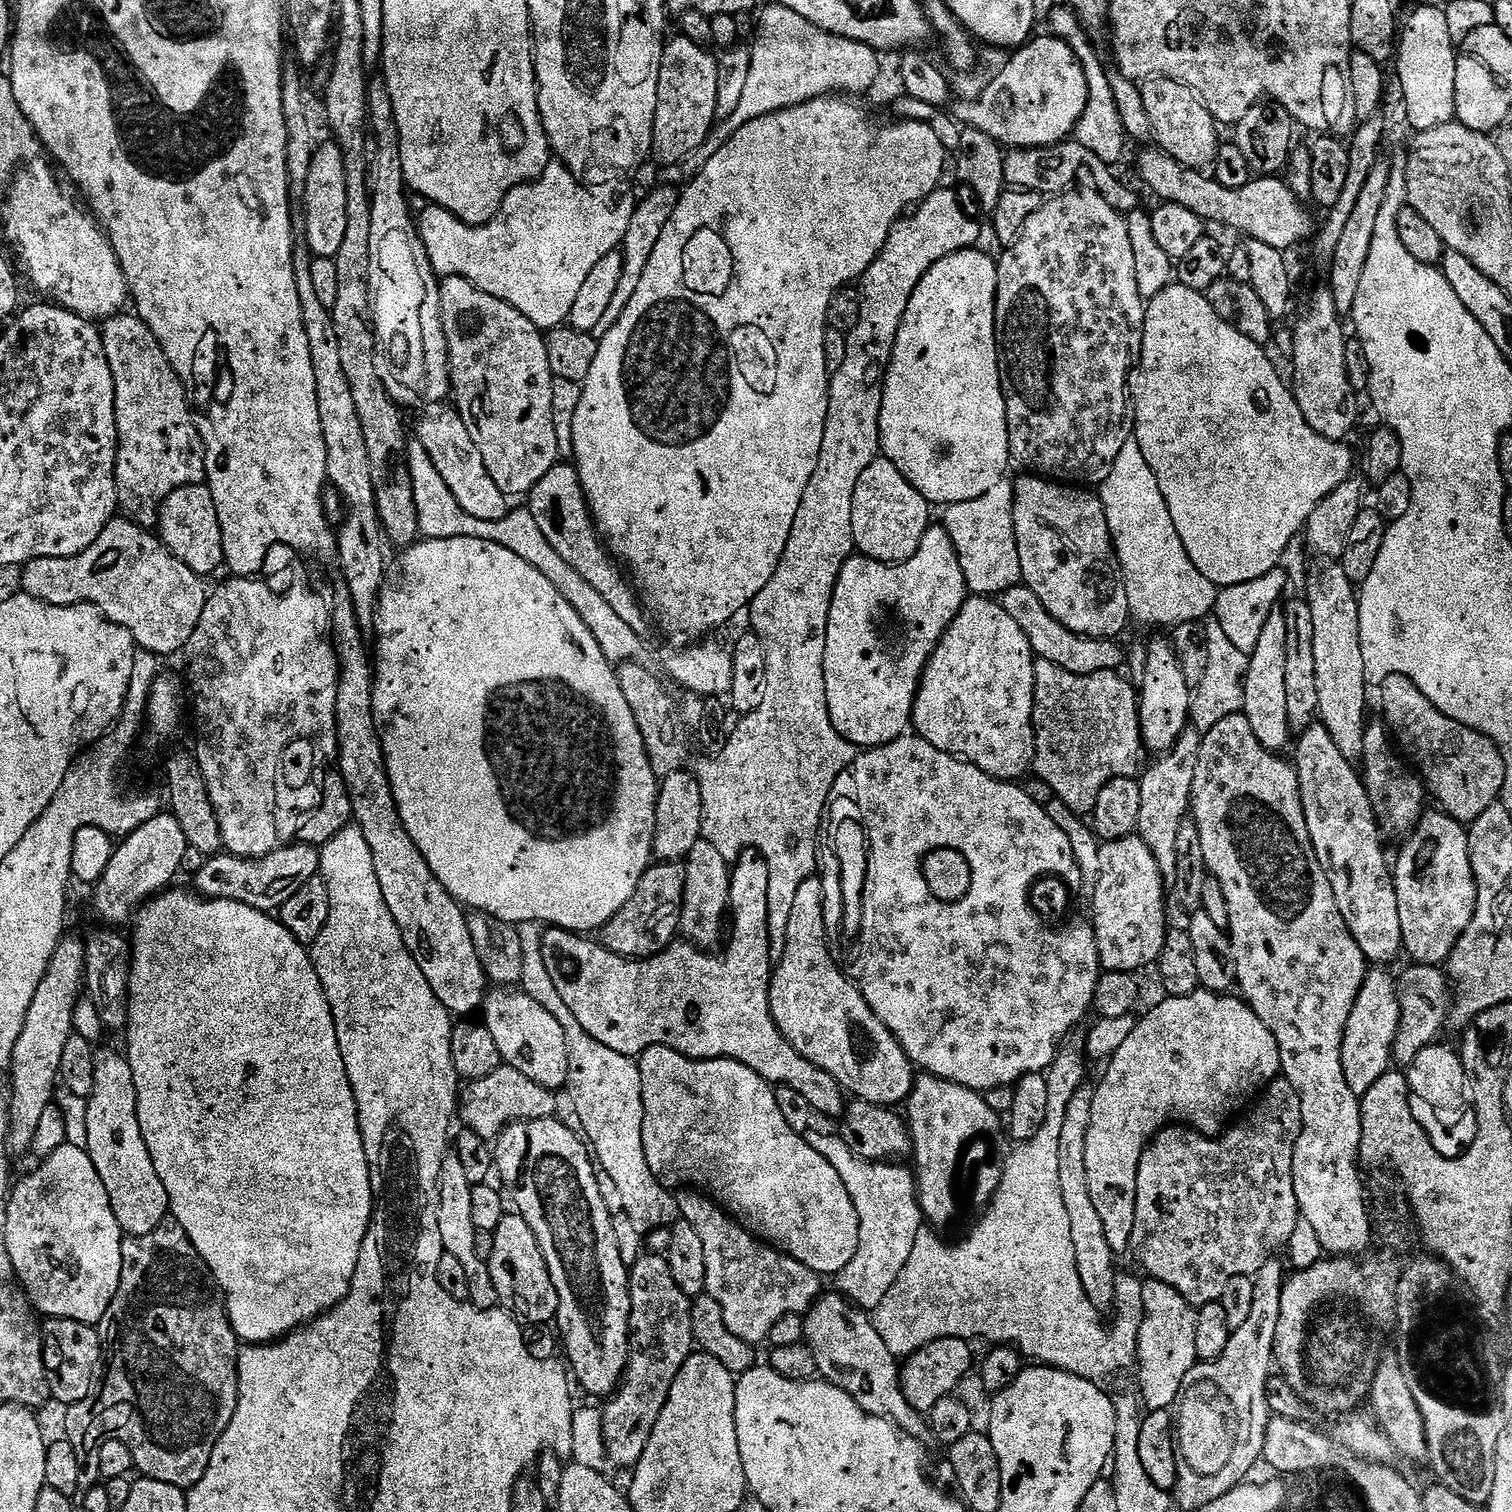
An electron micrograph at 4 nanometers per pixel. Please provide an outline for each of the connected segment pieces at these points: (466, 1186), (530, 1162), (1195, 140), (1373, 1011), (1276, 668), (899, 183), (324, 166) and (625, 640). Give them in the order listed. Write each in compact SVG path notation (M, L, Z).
M455 1154L445 1157L439 1174L439 1186L438 1230L442 1234L444 1251L454 1255L454 1258L457 1258L458 1262L461 1262L462 1266L466 1268L470 1281L469 1303L472 1303L480 1312L493 1311L499 1305L500 1300L490 1276L487 1261L480 1259L474 1249L477 1230L471 1217L472 1184L469 1182L466 1170L462 1167L461 1159Z
M549 1118L547 1120L517 1120L515 1124L509 1124L507 1128L504 1129L503 1132L500 1133L499 1136L496 1137L494 1141L494 1168L495 1171L498 1173L500 1172L500 1180L499 1183L503 1185L506 1189L508 1187L507 1195L510 1197L512 1195L512 1200L516 1203L515 1211L518 1215L525 1220L525 1222L530 1226L530 1230L534 1230L534 1238L538 1238L538 1246L542 1250L542 1254L546 1258L546 1266L550 1270L550 1278L554 1282L554 1290L558 1290L558 1310L556 1311L556 1319L554 1321L555 1327L558 1329L558 1336L559 1339L562 1341L562 1348L568 1351L568 1360L567 1363L570 1365L570 1372L571 1375L574 1377L575 1383L577 1385L580 1384L582 1387L585 1388L586 1391L589 1392L592 1396L604 1396L603 1398L608 1398L615 1393L616 1389L619 1388L621 1380L624 1378L624 1369L628 1367L628 1327L630 1326L630 1294L628 1293L628 1274L629 1268L622 1262L622 1254L618 1254L618 1242L614 1242L614 1226L612 1225L612 1218L613 1213L608 1212L606 1210L606 1202L602 1202L602 1194L598 1194L598 1178L596 1177L598 1168L597 1165L594 1163L593 1157L590 1155L590 1148L587 1143L579 1135L578 1137L575 1136L574 1133L571 1132L570 1129L567 1128L564 1124L559 1124L559 1119L556 1118Z
M1154 76L1143 81L1140 93L1146 114L1150 118L1152 136L1160 143L1157 144L1159 151L1165 152L1187 168L1207 169L1207 164L1209 167L1216 159L1222 137L1216 133L1218 122L1204 105L1204 101L1196 95L1196 91L1176 80L1168 80L1165 76Z
M1373 967L1364 977L1362 990L1358 990L1354 1010L1350 1010L1342 1038L1342 1074L1346 1074L1346 1083L1356 1096L1364 1096L1366 1090L1370 1090L1370 1086L1374 1086L1374 1082L1378 1082L1378 1078L1390 1070L1394 1038L1398 1038L1400 1021L1396 981L1397 977L1391 976L1388 970Z
M1277 606L1266 621L1258 646L1248 657L1248 669L1244 679L1244 707L1242 715L1250 722L1254 738L1270 751L1280 754L1290 737L1286 718L1286 614Z
M833 94L833 95L830 95L830 96L820 96L820 97L819 97L819 99L817 99L817 100L810 100L810 101L808 101L808 103L807 103L807 104L799 104L799 105L798 105L798 106L794 106L794 107L793 107L793 108L784 108L784 109L782 109L782 111L781 111L781 112L771 112L771 113L770 113L770 114L766 114L766 115L765 115L765 116L763 116L763 117L762 117L762 118L754 118L754 122L746 122L746 126L742 126L742 130L738 130L738 131L737 131L737 132L736 132L736 133L734 133L734 135L733 135L733 136L731 136L731 137L730 137L730 138L729 138L729 139L728 139L728 141L727 141L727 142L726 142L726 143L725 143L725 144L724 144L724 145L723 145L723 146L722 146L722 150L718 150L718 151L717 151L717 152L715 152L715 154L713 154L713 156L712 156L712 157L710 157L710 158L709 158L709 160L707 160L707 162L706 162L706 163L704 163L704 165L703 165L703 166L702 166L702 170L701 170L701 171L700 171L700 172L699 172L699 174L697 174L697 176L696 176L696 177L695 177L695 178L694 178L694 179L693 179L693 180L689 180L689 181L688 181L688 183L687 183L687 185L686 185L686 187L685 187L685 188L684 188L684 189L683 189L683 191L681 191L681 192L680 192L680 193L679 193L679 200L678 200L678 202L677 202L677 206L676 206L676 209L675 209L675 210L674 210L674 212L673 212L673 217L672 217L672 218L670 218L670 222L668 222L668 224L666 224L666 228L665 228L665 230L664 230L664 232L662 232L662 236L661 236L661 238L659 238L659 239L658 239L658 244L657 244L657 245L656 245L656 247L654 247L654 252L653 252L653 254L652 254L652 256L650 256L650 260L649 260L649 262L648 262L648 264L646 264L646 268L645 268L645 273L644 273L644 274L642 274L642 280L641 280L641 282L640 282L640 285L639 285L639 286L638 286L638 290L636 290L636 292L634 292L634 296L633 296L633 298L632 298L632 300L630 300L630 302L629 302L629 305L628 305L628 306L626 306L626 308L625 308L625 310L624 310L624 312L622 312L622 316L621 316L621 318L619 318L619 320L618 320L618 322L617 322L617 324L616 324L616 325L614 325L614 326L612 326L612 328L610 328L610 330L609 330L609 333L608 333L608 334L606 334L606 336L605 336L605 337L603 337L603 338L601 338L601 339L600 339L600 341L599 341L599 344L598 344L598 346L597 346L597 354L596 354L596 357L595 357L595 359L594 359L594 364L593 364L593 366L592 366L592 368L590 368L590 372L589 372L589 376L588 376L588 377L586 377L586 379L584 379L584 382L583 382L583 385L582 385L582 387L581 387L581 389L580 389L580 402L579 402L579 408L578 408L578 414L576 414L576 415L575 415L575 438L574 438L574 440L573 440L573 455L574 455L574 467L575 467L575 469L576 469L576 471L577 471L577 472L579 472L579 474L580 474L580 481L581 481L581 482L582 482L582 486L583 486L583 487L584 487L584 493L585 493L585 494L586 494L586 498L587 498L587 499L588 499L588 506L589 506L589 508L591 508L591 510L592 510L592 518L593 518L593 520L595 520L595 521L596 521L596 526L597 526L597 529L598 529L598 531L599 531L599 533L600 533L600 535L601 535L601 537L603 537L603 539L604 539L604 540L605 540L605 541L606 541L606 544L607 544L607 547L608 547L608 548L609 548L609 549L610 549L610 551L611 551L611 553L612 553L612 555L613 555L613 557L615 557L615 559L616 559L616 560L617 560L617 561L620 561L620 562L623 562L623 563L624 563L624 564L625 564L625 565L626 565L626 568L627 568L627 564L626 564L626 563L628 563L628 568L629 568L629 569L628 569L628 568L627 568L627 571L628 571L628 572L629 572L629 573L630 573L630 576L631 576L631 579L632 579L632 580L633 580L633 581L634 581L634 584L635 584L635 587L636 587L636 588L637 588L637 589L638 589L638 595L639 595L639 597L640 597L640 599L641 599L641 601L642 601L642 603L643 603L643 605L644 605L644 607L645 607L645 609L647 609L647 611L648 611L648 612L649 612L649 613L651 613L651 615L652 615L652 616L653 616L653 617L654 617L654 620L655 620L655 616L654 616L654 615L656 615L656 620L657 620L657 622L658 622L658 623L660 623L660 624L661 624L661 626L662 626L662 627L664 627L664 628L665 628L665 630L666 630L666 631L668 631L668 632L669 632L669 634L670 634L670 635L672 635L672 636L692 636L692 637L688 637L688 638L704 638L704 637L707 637L707 636L708 636L708 635L709 635L709 634L712 634L712 631L714 631L714 630L715 630L715 628L720 628L720 627L722 627L722 626L723 626L723 624L724 624L724 623L726 623L726 622L727 622L727 620L732 620L732 619L734 619L734 618L735 618L735 616L736 616L736 615L738 615L738 614L739 614L739 612L740 612L740 611L742 611L742 610L743 610L743 608L744 608L744 611L745 611L745 609L747 609L747 608L748 608L748 607L749 607L749 605L751 605L751 602L752 602L752 599L754 599L754 597L756 597L756 595L758 595L758 593L760 593L760 591L762 591L762 589L763 589L763 588L764 588L764 587L765 587L765 586L766 586L766 582L770 582L770 578L774 578L774 574L775 574L775 573L776 573L776 571L777 571L777 570L778 570L778 566L779 566L779 565L780 565L780 563L781 563L781 562L782 562L782 554L783 554L783 553L784 553L784 551L785 551L785 550L786 550L786 542L790 542L790 530L791 530L791 529L792 529L792 527L793 527L793 526L794 526L794 518L795 518L795 517L796 517L796 515L797 515L797 514L798 514L798 506L802 506L802 494L806 494L806 486L810 486L810 478L814 478L814 470L815 470L815 469L816 469L816 467L817 467L817 466L818 466L818 458L819 458L819 457L820 457L820 451L821 451L821 450L822 450L822 438L823 438L823 437L824 437L824 435L825 435L825 434L826 434L826 414L827 414L827 413L828 413L828 381L829 381L829 379L830 379L830 373L829 373L829 371L828 371L828 367L827 367L827 366L826 366L826 334L827 334L827 333L828 333L828 329L829 329L829 327L828 327L828 311L829 311L829 310L830 310L830 304L831 304L831 303L832 303L832 302L834 302L834 298L835 298L835 297L836 297L836 296L837 296L837 295L838 295L838 293L840 293L840 292L841 292L841 290L842 290L842 289L843 289L843 288L846 288L846 287L849 287L849 286L852 286L852 285L855 285L855 284L856 284L856 283L857 283L857 281L859 281L859 280L860 280L860 279L861 279L861 278L862 278L862 277L863 277L863 276L864 276L864 275L865 275L865 274L866 274L866 270L867 270L867 269L868 269L868 267L869 267L869 266L871 266L871 264L872 264L872 263L874 263L874 261L875 261L875 260L876 260L876 259L877 259L877 258L878 258L878 254L879 254L879 253L880 253L880 251L882 251L882 249L883 249L883 248L884 248L884 247L885 247L885 246L886 246L886 242L887 242L887 241L888 241L888 239L889 239L889 238L890 238L890 230L891 230L891 229L892 229L892 228L893 228L893 226L895 226L895 225L896 225L896 221L897 221L897 220L899 220L899 219L901 219L901 217L903 217L903 216L904 216L904 215L905 215L905 213L907 213L907 212L908 212L908 211L909 211L909 210L912 210L912 209L915 209L915 208L916 208L916 207L917 207L917 205L919 205L919 204L920 204L920 203L921 203L921 202L922 202L922 201L924 201L924 200L925 200L925 198L926 198L926 197L928 197L928 196L929 196L929 194L930 194L930 193L932 193L932 192L935 192L935 191L936 191L936 189L937 189L937 188L939 188L939 187L941 187L941 184L942 184L942 181L943 181L943 180L940 180L940 179L942 179L942 178L943 178L943 176L944 176L944 158L946 158L946 151L945 151L945 150L944 150L944 148L943 148L943 146L942 146L942 143L940 143L940 141L939 141L939 140L938 140L938 137L937 137L937 135L935 135L935 134L934 134L934 132L933 132L933 130L931 130L931 126L930 126L930 124L929 124L929 123L924 123L924 122L922 122L922 121L910 121L910 120L901 120L901 121L899 121L899 122L892 122L892 125L888 125L888 124L879 124L879 122L878 122L878 121L876 121L876 120L872 120L872 116L871 116L871 114L870 114L870 113L868 113L868 112L867 112L867 110L866 110L866 109L864 109L864 108L863 108L863 106L862 106L862 105L860 105L860 104L855 104L855 102L854 102L854 101L852 101L852 100L855 100L855 99L852 99L852 98L845 98L845 97L844 97L844 96L843 96L843 95L840 95L840 94Z
M335 142L321 143L310 162L310 178L304 183L302 211L305 222L304 239L313 257L334 258L346 242L348 203L346 202L346 162Z
M412 442L408 445L408 465L410 466L410 478L412 479L412 489L414 490L414 500L418 506L418 516L420 518L420 536L429 540L438 538L482 538L490 542L498 542L498 546L506 546L506 550L514 550L522 562L530 562L538 574L543 574L545 578L550 578L554 586L574 606L574 611L578 613L578 618L586 622L586 630L594 634L594 642L602 646L602 654L613 664L631 664L633 662L647 661L648 648L644 645L645 637L624 621L594 590L594 586L588 588L590 582L584 584L583 578L570 566L566 566L565 560L559 556L558 550L546 542L546 537L542 535L542 529L538 522L534 520L534 514L529 512L527 507L520 506L520 509L509 511L506 518L498 522L482 522L482 518L474 518L458 506L458 498L450 494L450 486L442 482L442 474L430 462L430 454L419 442Z

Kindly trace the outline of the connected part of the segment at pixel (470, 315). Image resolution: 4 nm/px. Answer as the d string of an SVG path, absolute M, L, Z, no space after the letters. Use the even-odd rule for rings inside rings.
M457 276L443 277L440 286L440 313L448 343L448 367L452 378L454 400L456 396L455 411L459 412L460 417L467 420L471 425L474 442L478 446L478 450L482 450L482 462L486 462L486 470L490 470L490 478L494 478L498 490L502 490L502 494L509 498L527 497L532 488L538 486L538 482L542 482L542 478L546 478L546 474L561 459L558 450L558 430L554 430L554 390L552 389L554 377L550 370L550 358L546 358L545 333L536 328L534 322L530 322L530 318L526 318L521 312L514 310L514 306L478 290L478 286L474 286L466 278L458 278Z

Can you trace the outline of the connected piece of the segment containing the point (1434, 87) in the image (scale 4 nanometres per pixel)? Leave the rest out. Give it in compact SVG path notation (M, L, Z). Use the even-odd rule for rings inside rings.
M1417 5L1405 26L1403 23L1396 55L1396 75L1401 80L1401 97L1406 106L1408 122L1414 131L1428 132L1435 126L1449 124L1455 119L1457 55L1444 9Z

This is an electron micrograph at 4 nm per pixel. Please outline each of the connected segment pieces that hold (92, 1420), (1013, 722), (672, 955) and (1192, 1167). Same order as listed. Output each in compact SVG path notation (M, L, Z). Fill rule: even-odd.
M165 1218L157 1228L150 1230L150 1234L125 1235L122 1242L122 1278L118 1286L118 1294L114 1294L114 1298L108 1307L108 1313L103 1318L102 1344L102 1352L106 1357L106 1368L108 1364L108 1373L105 1376L103 1373L102 1383L99 1385L97 1394L92 1393L82 1402L71 1404L68 1407L67 1439L74 1446L74 1452L78 1455L78 1486L80 1492L89 1492L91 1488L99 1485L101 1481L101 1456L98 1455L96 1450L102 1444L102 1438L108 1438L108 1436L110 1438L121 1436L129 1439L134 1451L142 1458L142 1470L140 1472L143 1477L158 1482L166 1482L170 1486L178 1486L185 1490L192 1489L206 1474L206 1466L209 1465L208 1453L212 1449L212 1442L216 1439L216 1436L220 1435L220 1430L224 1428L224 1425L230 1425L234 1418L234 1410L238 1406L238 1398L240 1397L240 1349L242 1344L236 1331L232 1329L227 1307L222 1299L220 1289L216 1287L216 1280L212 1277L211 1270L198 1254L198 1250L194 1250L186 1230L182 1230L182 1226L177 1220Z
M969 595L920 676L920 689L912 707L911 727L915 735L957 760L967 760L996 780L1016 782L1021 779L1019 776L1027 777L1036 756L1032 725L1036 662L1028 635L1006 614L1004 607L987 596Z
M748 848L734 863L731 874L730 920L736 923L736 929L732 932L732 941L728 944L724 960L715 960L712 954L687 942L673 943L648 959L628 959L612 953L604 944L594 942L592 938L566 932L563 928L549 927L543 933L542 942L546 970L550 970L550 978L554 978L558 994L562 994L562 1002L570 1006L570 1014L578 1018L582 1030L586 1030L590 1038L602 1042L602 1046L618 1050L618 1054L636 1058L651 1044L661 1044L691 1060L733 1060L754 1070L773 1086L798 1090L798 1094L803 1094L806 1102L810 1102L817 1117L843 1117L846 1107L844 1089L833 1076L814 1066L814 1062L802 1058L802 1054L798 1054L798 1050L794 1050L794 1046L790 1046L787 1038L780 1033L772 1017L770 986L774 963L768 933L770 866L760 852Z
M1286 1079L1273 1080L1244 1118L1245 1120L1241 1124L1233 1123L1227 1131L1215 1138L1199 1135L1187 1126L1166 1127L1153 1136L1148 1147L1144 1149L1142 1162L1138 1166L1134 1234L1132 1235L1130 1256L1133 1256L1149 1272L1147 1275L1151 1279L1178 1290L1178 1294L1182 1294L1182 1298L1186 1298L1188 1303L1193 1306L1217 1303L1222 1290L1226 1290L1226 1282L1230 1282L1230 1278L1255 1277L1256 1272L1262 1270L1262 1266L1267 1260L1273 1259L1279 1253L1276 1251L1283 1244L1291 1242L1296 1227L1301 1227L1302 1224L1298 1198L1294 1194L1294 1150L1298 1146L1298 1138L1302 1134L1302 1126L1304 1125L1302 1122L1302 1098L1298 1098L1298 1090L1294 1090L1294 1086Z

